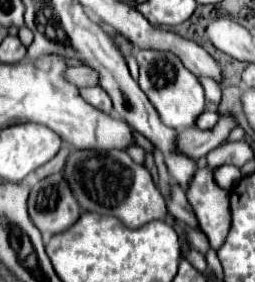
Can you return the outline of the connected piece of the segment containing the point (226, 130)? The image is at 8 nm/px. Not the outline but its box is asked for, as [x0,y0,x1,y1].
[179,113,237,159]

